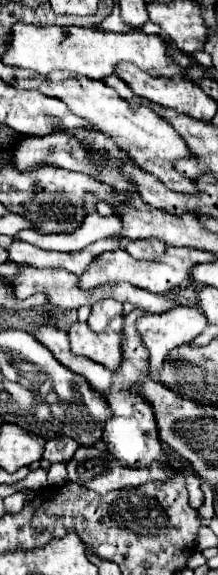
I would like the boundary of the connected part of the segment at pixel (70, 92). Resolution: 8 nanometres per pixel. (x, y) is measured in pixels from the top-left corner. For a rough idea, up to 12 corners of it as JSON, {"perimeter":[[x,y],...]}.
{"perimeter":[[16,70],[18,88],[56,96],[170,190],[198,194],[176,172],[186,142],[148,106],[102,80]]}

